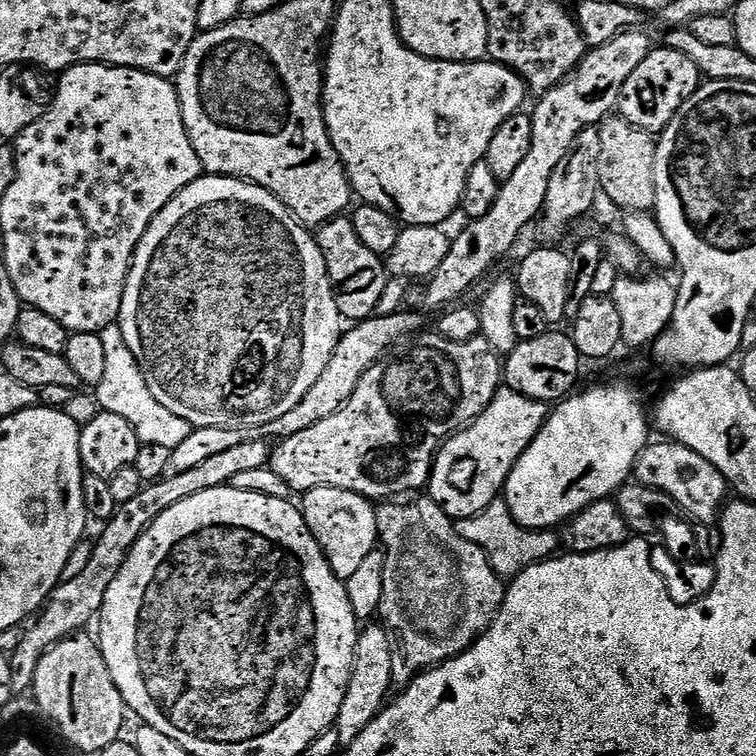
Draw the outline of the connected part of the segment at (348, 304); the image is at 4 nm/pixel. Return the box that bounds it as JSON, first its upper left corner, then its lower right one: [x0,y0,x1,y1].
[315,214,389,322]

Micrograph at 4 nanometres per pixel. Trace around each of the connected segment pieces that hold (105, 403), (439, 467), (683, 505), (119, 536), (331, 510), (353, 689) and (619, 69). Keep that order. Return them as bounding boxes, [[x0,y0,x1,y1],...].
[[94,327,193,449],[427,386,550,521],[635,442,730,525],[10,439,270,693],[302,488,378,582],[334,623,393,745],[427,30,654,310]]

